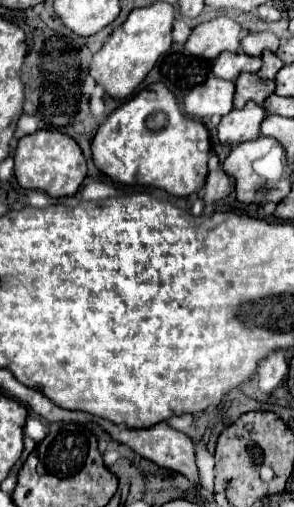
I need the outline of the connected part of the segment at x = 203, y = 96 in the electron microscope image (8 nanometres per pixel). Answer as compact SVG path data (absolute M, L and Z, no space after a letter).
M209 77L185 95L185 113L191 117L227 115L233 109L233 93L235 85L231 81Z

